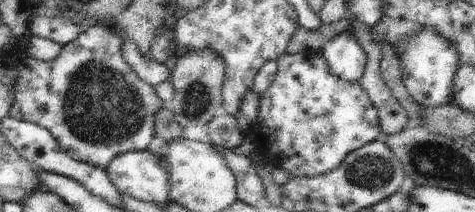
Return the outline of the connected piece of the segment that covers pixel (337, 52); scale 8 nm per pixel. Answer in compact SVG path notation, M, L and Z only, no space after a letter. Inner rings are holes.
M349 30L332 38L320 51L330 71L339 78L353 82L364 75L368 56Z

